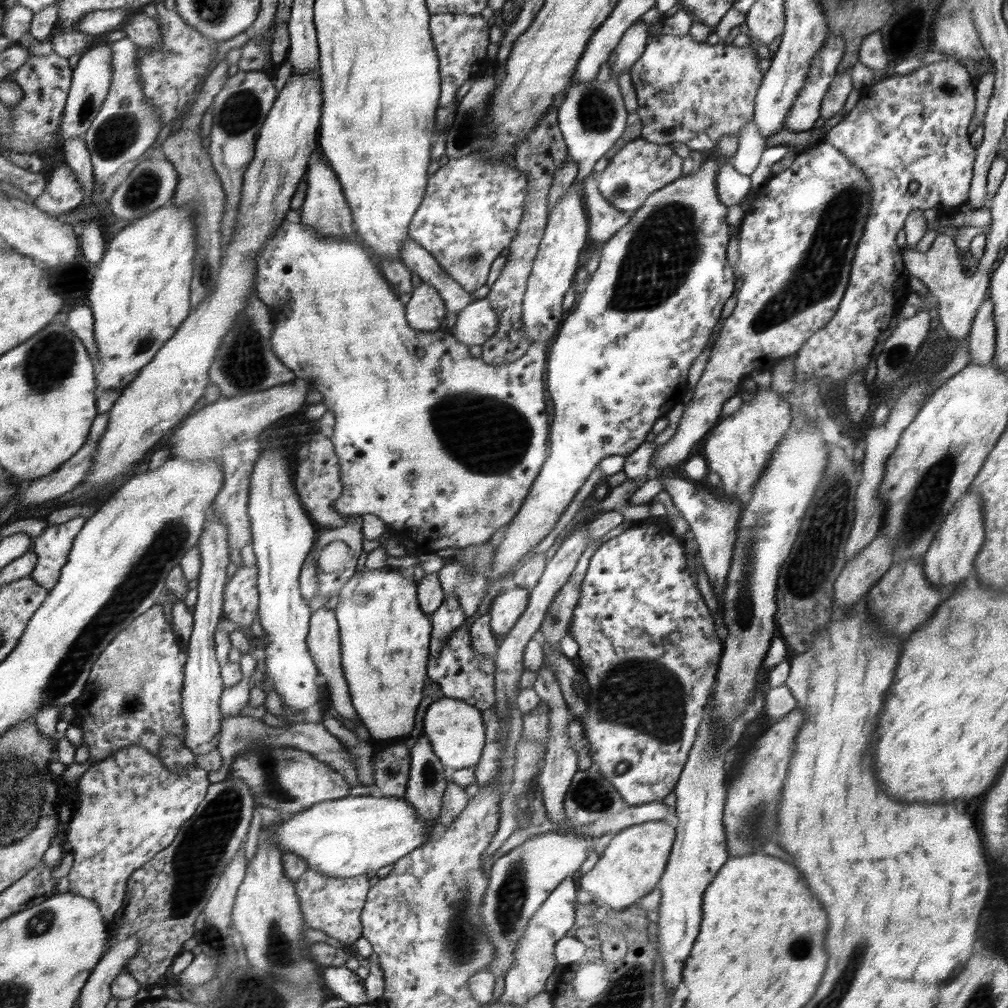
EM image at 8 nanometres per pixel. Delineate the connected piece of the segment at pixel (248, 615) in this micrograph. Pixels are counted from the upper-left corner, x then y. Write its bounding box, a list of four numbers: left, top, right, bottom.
[225,562,259,628]

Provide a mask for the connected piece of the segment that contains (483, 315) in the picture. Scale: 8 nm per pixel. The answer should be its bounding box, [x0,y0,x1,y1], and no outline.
[452,297,497,347]

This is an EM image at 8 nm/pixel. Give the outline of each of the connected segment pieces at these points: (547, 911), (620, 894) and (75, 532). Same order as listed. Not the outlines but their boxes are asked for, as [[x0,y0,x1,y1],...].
[[497,876,579,1005],[580,820,674,910],[32,516,88,590]]

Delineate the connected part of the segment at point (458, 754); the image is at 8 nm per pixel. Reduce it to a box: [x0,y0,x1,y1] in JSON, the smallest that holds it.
[423,697,486,770]

